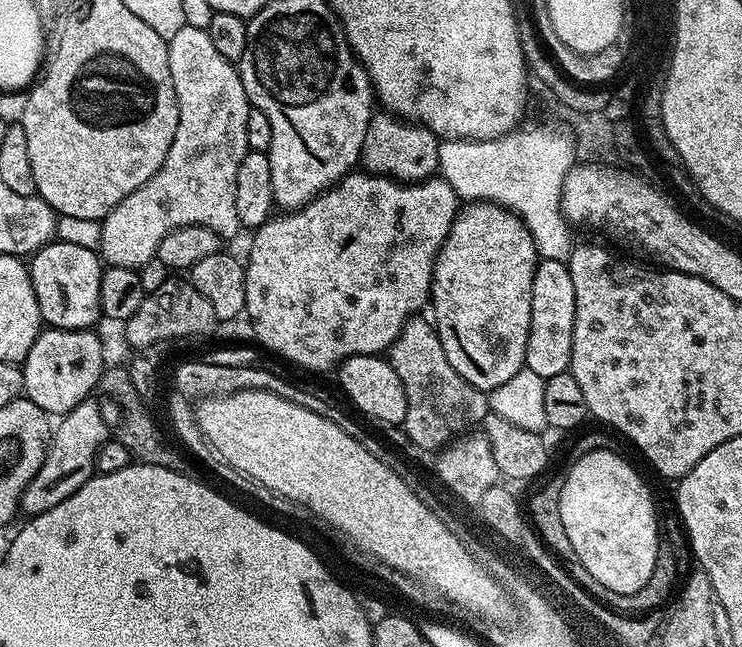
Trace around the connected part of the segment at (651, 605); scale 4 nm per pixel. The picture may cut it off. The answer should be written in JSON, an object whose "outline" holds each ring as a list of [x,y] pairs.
{"outline":[[[556,478],[556,480],[550,481],[545,488],[538,489],[529,498],[528,506],[526,502],[527,519],[548,551],[558,558],[560,564],[567,569],[573,582],[588,592],[605,609],[611,610],[613,613],[623,614],[645,614],[663,609],[663,604],[666,603],[665,605],[667,605],[673,599],[678,588],[678,580],[676,584],[676,556],[672,553],[672,548],[668,542],[661,543],[658,550],[658,562],[654,566],[654,574],[650,574],[650,582],[646,582],[646,586],[642,586],[642,590],[638,590],[634,594],[614,594],[614,590],[606,590],[606,586],[602,586],[602,582],[594,582],[594,577],[586,570],[586,566],[582,566],[582,562],[578,562],[578,554],[574,554],[574,546],[570,546],[570,538],[566,538],[566,530],[562,526],[563,485],[563,479]]]}

